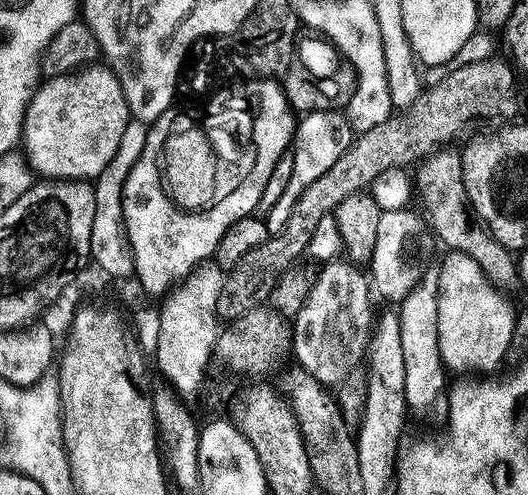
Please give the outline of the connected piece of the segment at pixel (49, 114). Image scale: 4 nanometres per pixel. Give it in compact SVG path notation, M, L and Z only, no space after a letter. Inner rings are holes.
M112 69L89 70L53 76L36 91L33 102L26 112L23 131L23 154L32 169L42 179L67 182L97 180L125 146L125 129L129 126L131 108L125 100L121 80Z

